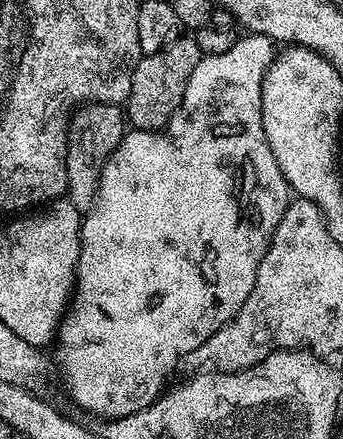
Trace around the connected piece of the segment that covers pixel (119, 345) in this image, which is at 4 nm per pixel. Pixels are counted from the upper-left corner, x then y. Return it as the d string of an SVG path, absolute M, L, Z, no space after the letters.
M247 33L236 38L233 46L225 53L204 55L199 60L197 69L193 69L193 77L189 77L189 85L185 85L185 97L166 127L162 131L128 130L117 149L113 149L107 164L103 166L93 209L82 216L79 266L75 273L73 294L57 332L59 348L55 351L59 358L59 367L67 378L72 401L77 406L100 415L103 421L120 419L126 415L139 415L146 411L164 394L168 386L167 378L178 369L179 362L190 357L201 344L209 341L209 337L213 337L213 333L217 333L217 329L227 324L241 309L241 305L245 305L253 289L261 257L267 252L268 242L275 234L289 202L287 182L269 149L269 141L263 128L261 89L267 66L273 58L271 47L273 48L272 40L266 35Z

